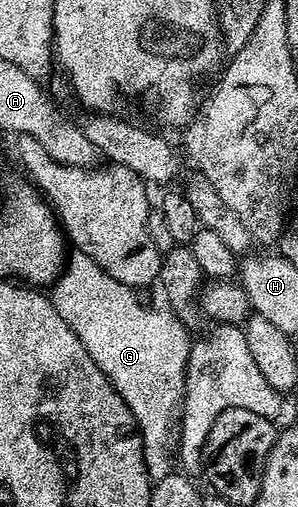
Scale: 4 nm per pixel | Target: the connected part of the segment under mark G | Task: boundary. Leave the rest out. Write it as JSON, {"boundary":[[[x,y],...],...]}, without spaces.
{"boundary":[[[80,252],[68,255],[63,273],[51,286],[51,297],[59,316],[79,336],[87,356],[111,380],[135,416],[141,430],[145,463],[150,479],[165,478],[175,466],[169,445],[175,442],[175,427],[185,405],[185,369],[189,363],[191,337],[186,323],[172,309],[152,310],[136,298],[115,276],[107,276],[91,256]]]}

